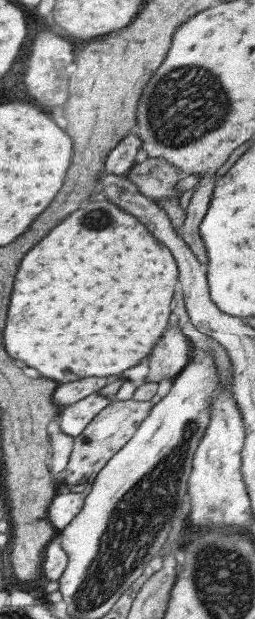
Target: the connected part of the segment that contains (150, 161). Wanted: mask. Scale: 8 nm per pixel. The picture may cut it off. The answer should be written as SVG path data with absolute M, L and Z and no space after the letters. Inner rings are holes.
M150 157L135 164L126 175L134 185L138 186L142 195L154 201L166 197L179 199L182 195L182 191L177 189L177 183L185 175L161 157Z

